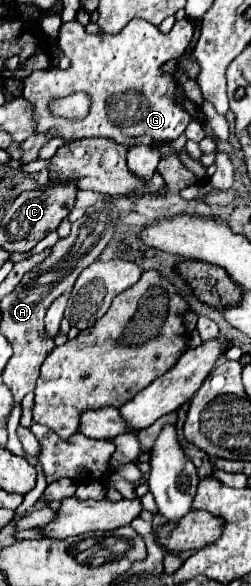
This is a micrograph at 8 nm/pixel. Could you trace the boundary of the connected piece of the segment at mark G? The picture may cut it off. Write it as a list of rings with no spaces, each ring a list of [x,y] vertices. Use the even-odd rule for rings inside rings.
[[[132,19],[120,33],[114,35],[90,35],[78,21],[62,23],[58,47],[63,54],[68,54],[70,67],[66,71],[34,71],[24,79],[22,95],[36,105],[36,111],[40,111],[40,123],[36,131],[58,131],[58,137],[70,141],[108,137],[126,147],[174,141],[180,133],[184,133],[192,117],[176,103],[176,99],[182,97],[182,89],[178,87],[174,75],[164,75],[160,67],[170,59],[178,59],[186,75],[196,79],[198,67],[190,61],[192,39],[194,27],[188,19],[176,21],[168,33],[162,33],[156,25],[144,19]],[[74,93],[86,93],[92,105],[82,121],[66,123],[66,119],[60,119],[50,111],[50,105],[54,99]]]

